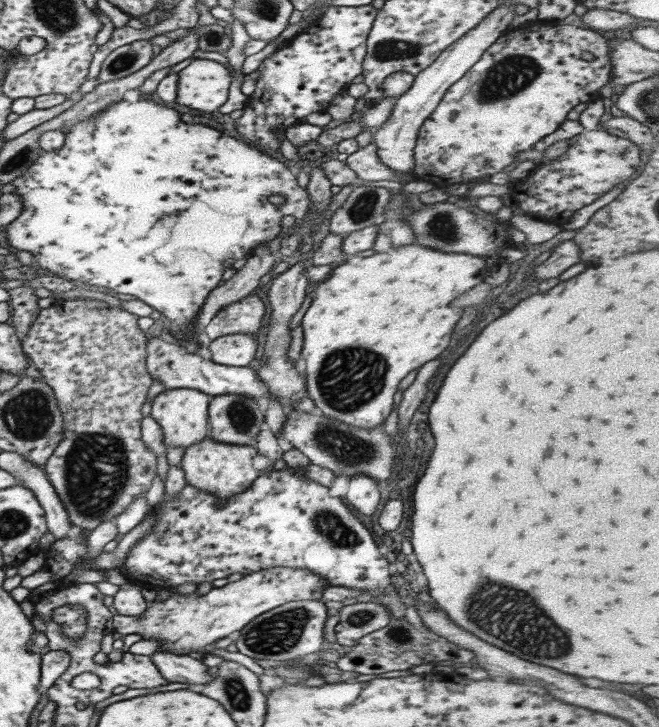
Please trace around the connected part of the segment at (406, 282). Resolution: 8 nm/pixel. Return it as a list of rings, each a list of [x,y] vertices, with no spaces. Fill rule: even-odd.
[[[414,239],[406,246],[388,248],[372,256],[349,257],[346,263],[334,267],[313,292],[312,302],[302,317],[301,365],[305,372],[307,396],[324,415],[336,421],[364,429],[384,423],[394,408],[398,384],[414,368],[424,366],[448,348],[450,334],[462,316],[462,312],[450,304],[456,296],[482,282],[478,276],[482,268],[482,258],[428,250],[426,246],[416,244]]]

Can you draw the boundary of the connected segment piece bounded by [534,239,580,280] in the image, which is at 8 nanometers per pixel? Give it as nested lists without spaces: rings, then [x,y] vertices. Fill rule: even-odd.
[[[565,240],[552,249],[549,258],[538,265],[534,274],[536,278],[556,278],[570,266],[574,266],[580,260],[578,244],[574,240]]]

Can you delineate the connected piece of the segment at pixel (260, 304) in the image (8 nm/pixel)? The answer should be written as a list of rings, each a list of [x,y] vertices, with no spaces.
[[[252,293],[242,300],[222,307],[216,316],[206,325],[206,336],[210,340],[228,334],[254,334],[262,330],[264,316],[268,314],[266,304]]]

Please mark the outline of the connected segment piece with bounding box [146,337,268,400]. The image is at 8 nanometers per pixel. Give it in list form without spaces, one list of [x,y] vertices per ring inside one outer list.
[[[164,337],[148,339],[146,370],[151,378],[161,381],[164,387],[171,389],[190,388],[200,390],[210,396],[220,394],[242,394],[254,400],[260,400],[268,394],[268,385],[262,381],[258,371],[249,367],[224,366],[214,361],[205,360],[197,353],[188,353],[184,347]]]

